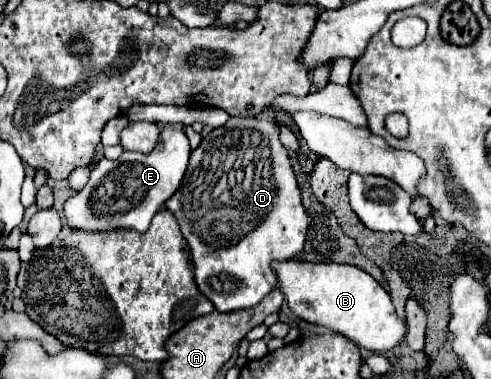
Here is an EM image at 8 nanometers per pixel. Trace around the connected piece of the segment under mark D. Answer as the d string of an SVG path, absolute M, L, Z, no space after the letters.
M230 117L226 125L204 135L202 143L190 155L188 171L178 193L164 203L164 209L168 209L180 223L194 265L196 287L218 311L248 309L262 301L262 297L276 287L270 263L298 257L308 231L308 215L302 207L300 187L288 149L280 143L280 123L274 119Z

